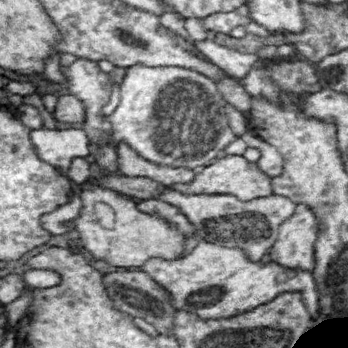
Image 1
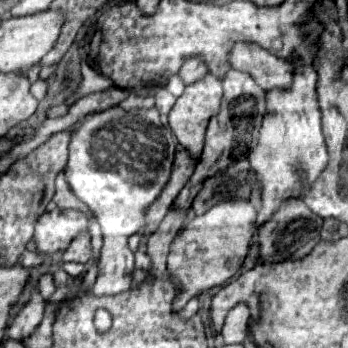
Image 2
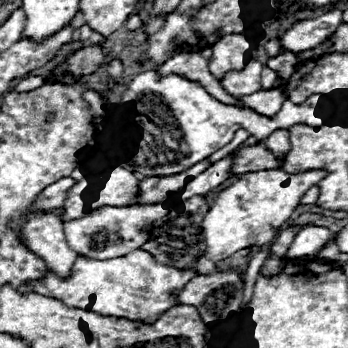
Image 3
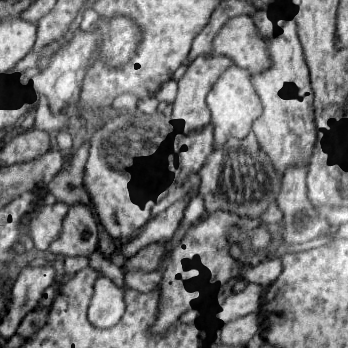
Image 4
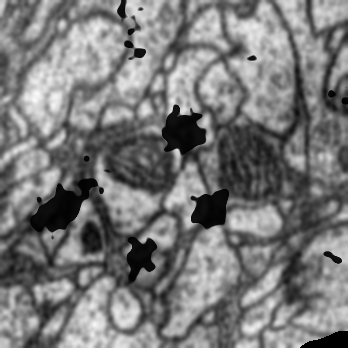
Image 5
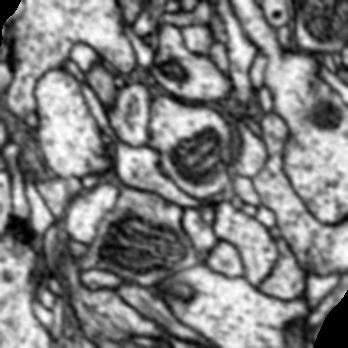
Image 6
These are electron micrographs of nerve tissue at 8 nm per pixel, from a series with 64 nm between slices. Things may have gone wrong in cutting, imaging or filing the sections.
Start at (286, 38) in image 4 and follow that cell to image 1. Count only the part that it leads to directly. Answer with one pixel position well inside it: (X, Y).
(215, 283)

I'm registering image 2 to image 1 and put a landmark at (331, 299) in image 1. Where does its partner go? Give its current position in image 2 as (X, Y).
(339, 59)

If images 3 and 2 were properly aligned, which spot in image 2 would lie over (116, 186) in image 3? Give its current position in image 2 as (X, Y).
(188, 118)

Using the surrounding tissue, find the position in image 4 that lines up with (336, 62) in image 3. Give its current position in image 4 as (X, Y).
(55, 332)

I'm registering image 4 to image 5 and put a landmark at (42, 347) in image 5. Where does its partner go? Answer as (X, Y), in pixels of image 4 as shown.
(19, 327)

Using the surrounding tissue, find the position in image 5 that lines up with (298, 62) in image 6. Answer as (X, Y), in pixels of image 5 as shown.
(12, 133)

